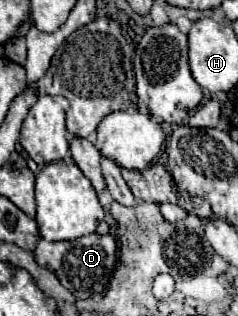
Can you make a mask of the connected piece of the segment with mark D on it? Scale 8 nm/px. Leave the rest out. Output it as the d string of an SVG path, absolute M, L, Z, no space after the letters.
M98 233L84 235L72 241L56 241L56 243L40 239L38 249L34 251L34 257L38 265L52 271L56 279L76 299L88 299L96 293L104 293L104 289L108 287L118 265L118 241L114 235L98 235Z

